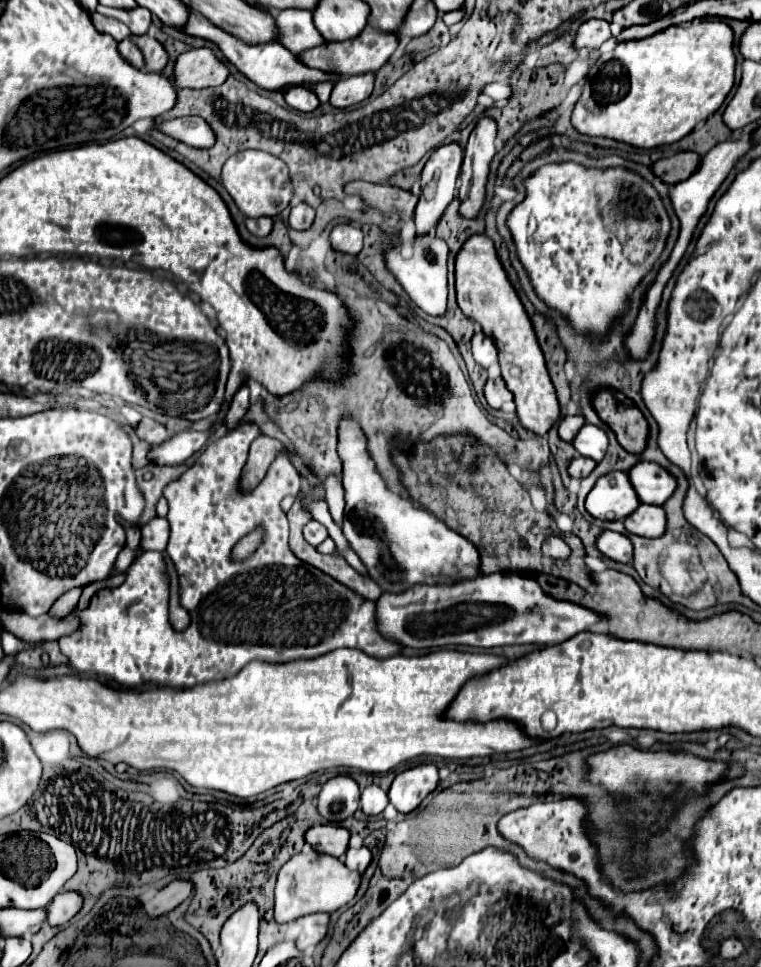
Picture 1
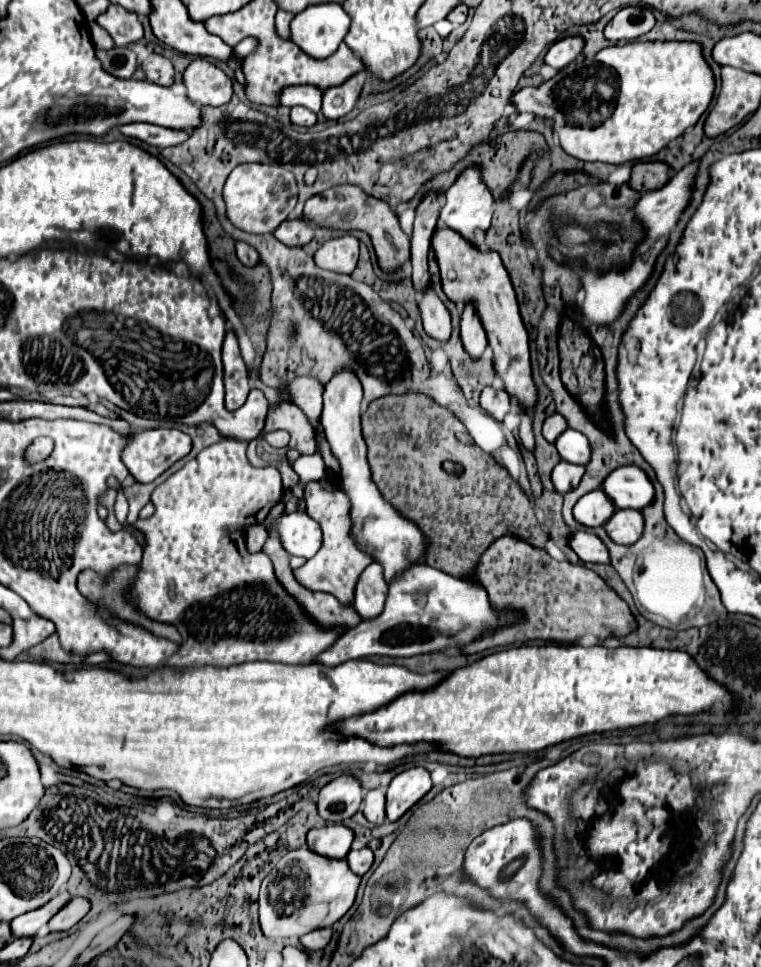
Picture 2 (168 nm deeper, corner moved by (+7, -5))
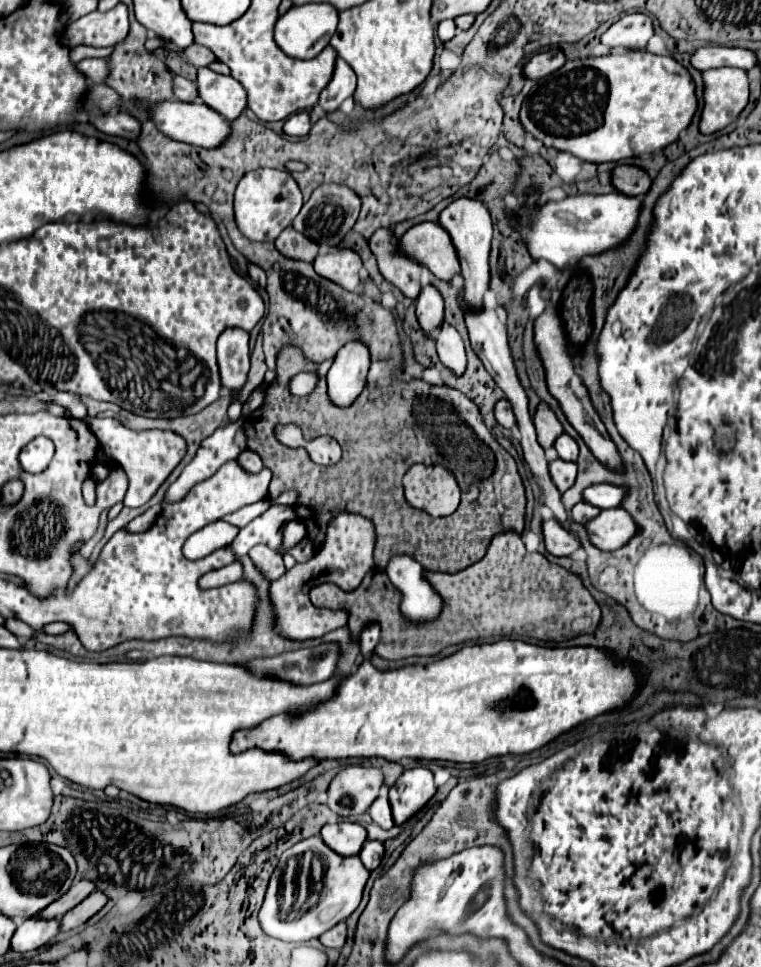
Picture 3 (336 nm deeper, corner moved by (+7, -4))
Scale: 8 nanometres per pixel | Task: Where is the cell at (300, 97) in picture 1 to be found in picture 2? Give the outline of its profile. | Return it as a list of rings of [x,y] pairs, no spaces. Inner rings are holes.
[[[294,106],[292,112],[290,112],[290,120],[292,120],[292,124],[296,124],[296,126],[314,126],[314,124],[316,124],[316,114],[310,112],[308,108]]]

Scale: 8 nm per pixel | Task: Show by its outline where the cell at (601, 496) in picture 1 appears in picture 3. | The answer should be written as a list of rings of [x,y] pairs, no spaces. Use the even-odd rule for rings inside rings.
[[[580,501],[580,503],[576,503],[576,505],[572,507],[570,517],[572,517],[576,523],[586,525],[586,523],[588,523],[590,519],[594,519],[598,513],[600,513],[600,509],[598,509],[598,507],[594,507],[594,505],[586,503],[586,501]]]

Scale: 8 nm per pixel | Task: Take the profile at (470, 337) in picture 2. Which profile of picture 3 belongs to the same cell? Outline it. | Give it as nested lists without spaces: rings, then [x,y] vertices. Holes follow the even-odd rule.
[[[460,197],[460,199],[452,201],[440,213],[440,225],[450,233],[452,243],[454,243],[458,257],[460,257],[466,307],[470,307],[470,311],[480,311],[482,309],[482,297],[490,287],[490,267],[488,267],[488,253],[490,253],[490,241],[492,241],[490,211],[482,201],[476,201],[470,197]]]

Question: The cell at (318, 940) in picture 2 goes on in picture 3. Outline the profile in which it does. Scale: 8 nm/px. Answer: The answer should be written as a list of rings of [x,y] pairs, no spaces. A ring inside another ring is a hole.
[[[338,923],[334,925],[330,931],[322,933],[318,937],[318,941],[324,945],[324,947],[330,947],[330,949],[342,949],[344,941],[346,941],[346,923]]]

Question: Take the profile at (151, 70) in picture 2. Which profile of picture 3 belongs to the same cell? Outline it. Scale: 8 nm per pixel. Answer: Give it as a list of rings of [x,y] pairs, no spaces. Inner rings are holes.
[[[174,75],[174,79],[172,79],[172,89],[174,89],[174,97],[180,101],[194,101],[198,97],[196,85],[178,75]]]

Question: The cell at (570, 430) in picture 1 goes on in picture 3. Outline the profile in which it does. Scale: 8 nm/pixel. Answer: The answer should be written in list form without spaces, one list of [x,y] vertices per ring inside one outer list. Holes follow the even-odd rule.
[[[540,403],[536,415],[534,415],[534,425],[536,425],[536,433],[538,433],[538,443],[548,449],[554,445],[554,441],[564,433],[560,421],[556,419],[556,415],[550,411],[550,407],[546,403]]]

